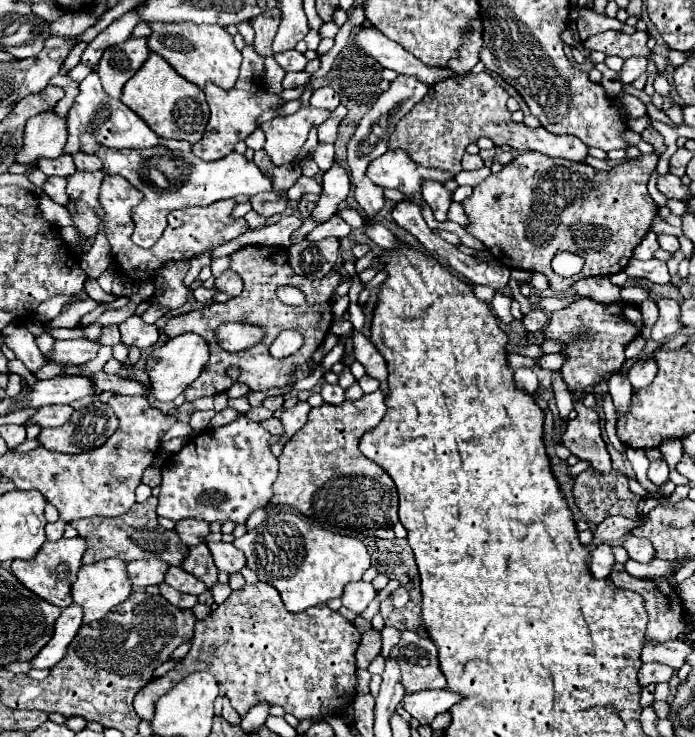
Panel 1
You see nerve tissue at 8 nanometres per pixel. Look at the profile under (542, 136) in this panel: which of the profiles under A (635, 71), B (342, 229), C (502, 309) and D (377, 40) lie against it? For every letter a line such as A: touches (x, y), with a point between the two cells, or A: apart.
A: apart
B: apart
C: apart
D: touches (442, 81)

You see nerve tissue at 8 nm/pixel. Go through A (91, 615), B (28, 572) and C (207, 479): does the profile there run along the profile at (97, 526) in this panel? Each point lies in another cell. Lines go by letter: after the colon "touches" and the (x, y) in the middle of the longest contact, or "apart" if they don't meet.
A: touches (106, 558)
B: touches (85, 548)
C: touches (156, 507)

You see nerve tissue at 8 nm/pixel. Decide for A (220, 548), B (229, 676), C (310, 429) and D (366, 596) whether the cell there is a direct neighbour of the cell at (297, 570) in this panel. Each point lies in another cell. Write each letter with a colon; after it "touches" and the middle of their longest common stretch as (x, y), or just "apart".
A: touches (241, 552)
B: touches (283, 601)
C: touches (320, 526)
D: touches (347, 583)

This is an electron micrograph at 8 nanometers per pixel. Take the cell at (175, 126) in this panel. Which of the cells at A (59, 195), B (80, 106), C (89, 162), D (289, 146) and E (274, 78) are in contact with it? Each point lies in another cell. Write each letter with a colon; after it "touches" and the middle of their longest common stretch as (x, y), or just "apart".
A: apart
B: touches (140, 117)
C: apart
D: apart
E: apart

